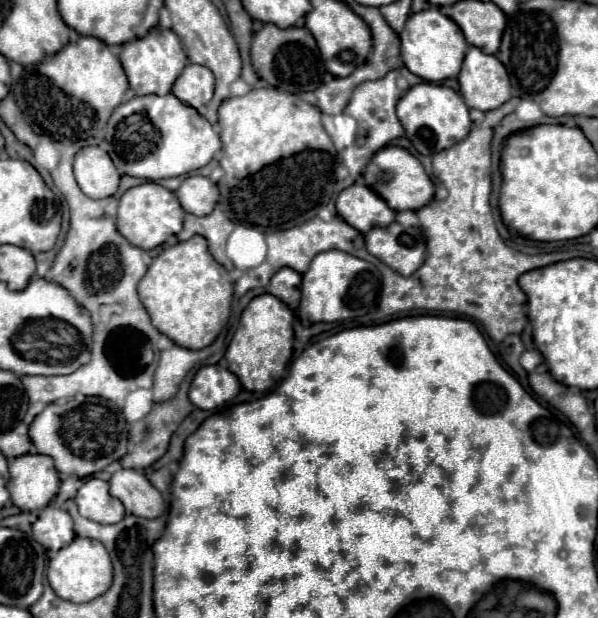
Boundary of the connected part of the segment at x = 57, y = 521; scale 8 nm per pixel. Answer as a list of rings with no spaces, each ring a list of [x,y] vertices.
[[[48,505],[40,511],[38,521],[32,525],[32,535],[34,539],[38,539],[38,543],[44,545],[46,551],[52,553],[66,547],[76,537],[68,511],[54,505]]]

